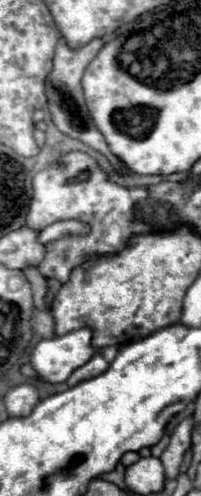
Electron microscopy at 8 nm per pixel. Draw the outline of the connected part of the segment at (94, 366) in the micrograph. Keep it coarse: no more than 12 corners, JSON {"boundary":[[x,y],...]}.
{"boundary":[[94,354],[70,374],[66,384],[76,386],[86,378],[102,374],[108,362]]}

